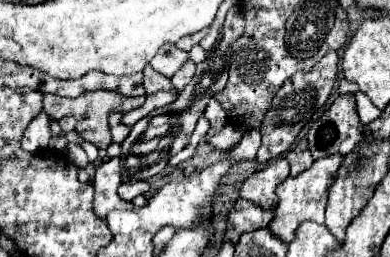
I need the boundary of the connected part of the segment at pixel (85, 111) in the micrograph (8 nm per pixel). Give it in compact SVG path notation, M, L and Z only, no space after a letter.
M97 89L97 91L87 91L75 99L67 99L67 97L55 97L55 95L45 95L43 99L43 110L51 115L51 119L59 121L65 115L73 115L77 119L75 131L89 143L107 149L111 143L111 131L109 131L109 113L113 111L121 111L121 113L129 113L131 109L137 109L145 103L145 97L125 97L121 93L115 91L107 91L107 89Z

